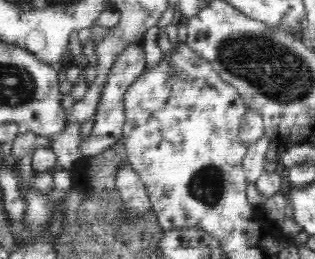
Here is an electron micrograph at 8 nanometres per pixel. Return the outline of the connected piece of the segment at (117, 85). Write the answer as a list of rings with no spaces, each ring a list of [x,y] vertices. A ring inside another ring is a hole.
[[[143,41],[128,46],[116,58],[116,63],[110,70],[106,85],[102,88],[99,106],[94,116],[94,126],[86,139],[80,141],[80,152],[82,156],[96,156],[104,150],[108,150],[112,144],[122,137],[125,124],[124,98],[128,88],[144,72],[146,72],[146,58]]]

